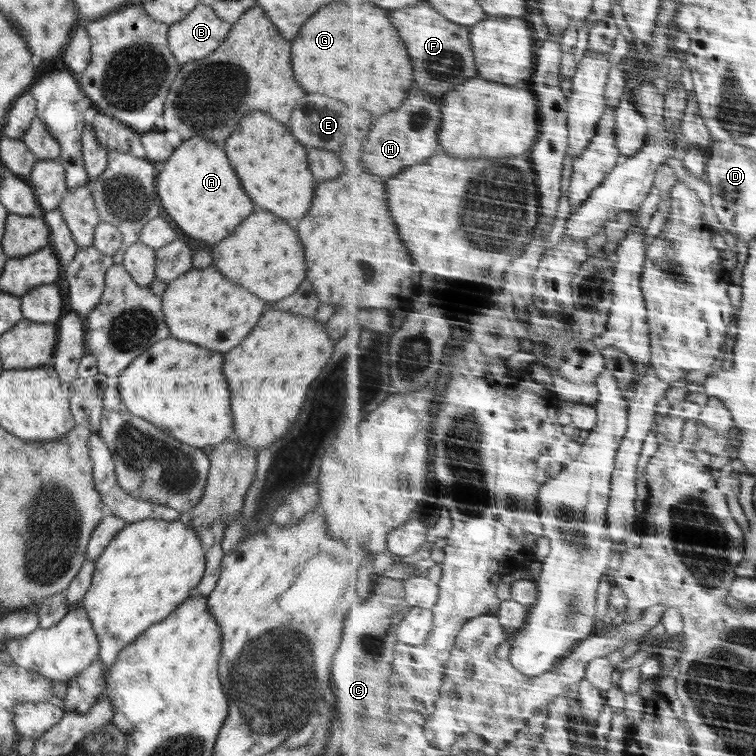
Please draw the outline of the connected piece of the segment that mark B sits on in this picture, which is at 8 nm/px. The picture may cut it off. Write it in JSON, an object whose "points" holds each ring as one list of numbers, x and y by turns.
{"points":[[199,2,186,18,169,25,169,49,182,66,220,48,230,29,229,22,222,20,210,6]]}

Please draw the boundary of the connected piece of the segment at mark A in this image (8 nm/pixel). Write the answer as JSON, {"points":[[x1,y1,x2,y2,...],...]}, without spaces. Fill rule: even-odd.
{"points":[[201,136,184,140,163,164,162,172,157,174,156,193,170,220,178,225,181,237,202,240,212,247,252,214,254,204,244,194,224,150,211,140]]}

